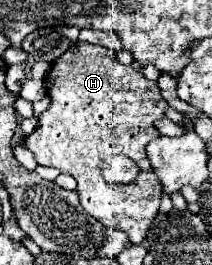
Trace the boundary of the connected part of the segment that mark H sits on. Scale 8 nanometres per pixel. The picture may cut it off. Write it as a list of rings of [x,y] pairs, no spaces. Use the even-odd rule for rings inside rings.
[[[75,42],[61,58],[51,64],[51,70],[45,80],[47,96],[51,98],[49,108],[37,116],[37,128],[21,140],[21,146],[29,148],[41,166],[55,166],[63,174],[69,174],[77,180],[79,202],[93,218],[97,218],[107,230],[123,230],[133,244],[141,244],[147,234],[153,218],[157,216],[161,202],[161,186],[159,180],[151,174],[151,166],[145,154],[145,146],[161,136],[155,128],[155,120],[163,118],[169,104],[161,96],[157,82],[145,80],[141,72],[135,68],[127,68],[117,62],[117,56],[107,46]],[[111,154],[131,154],[131,160],[141,168],[139,176],[131,184],[109,184],[105,182],[101,170],[109,161]]]

